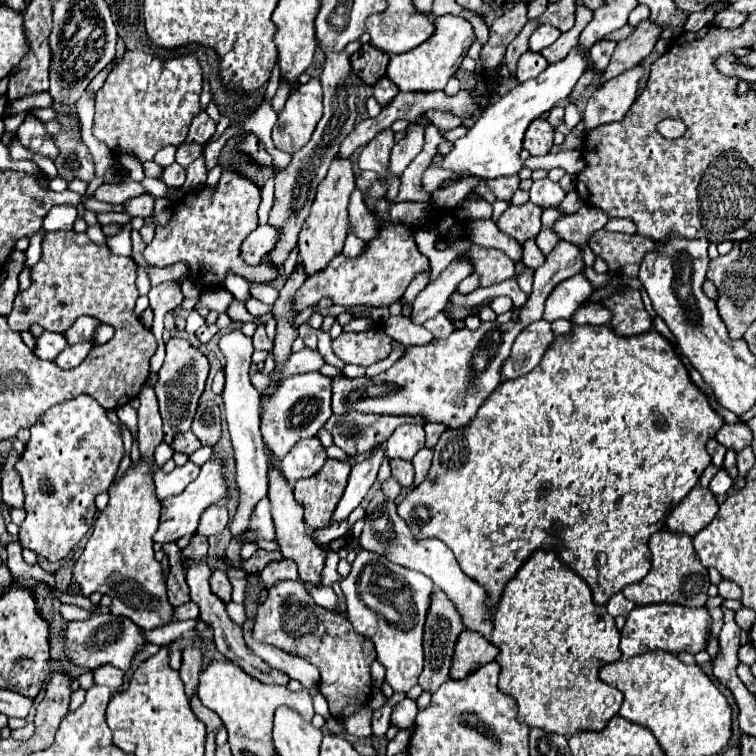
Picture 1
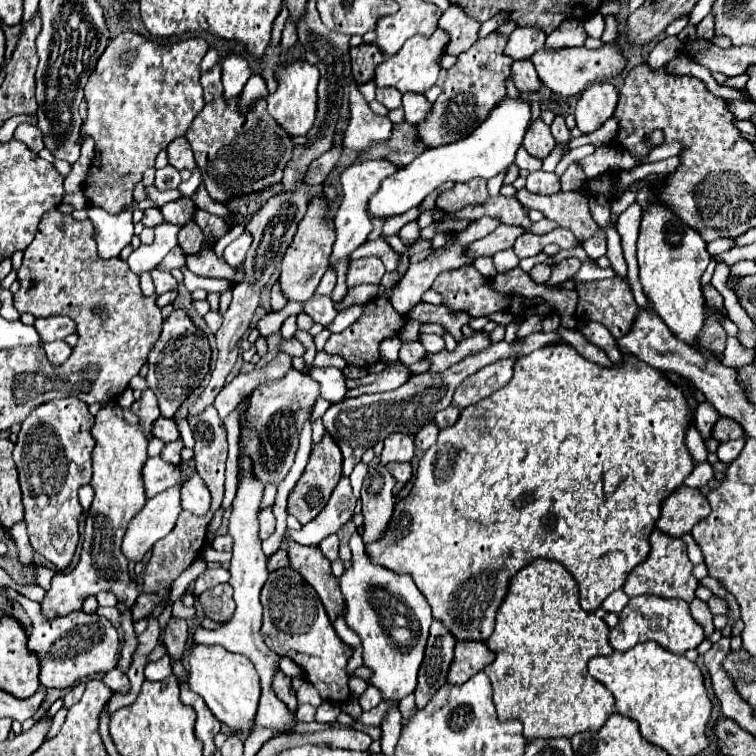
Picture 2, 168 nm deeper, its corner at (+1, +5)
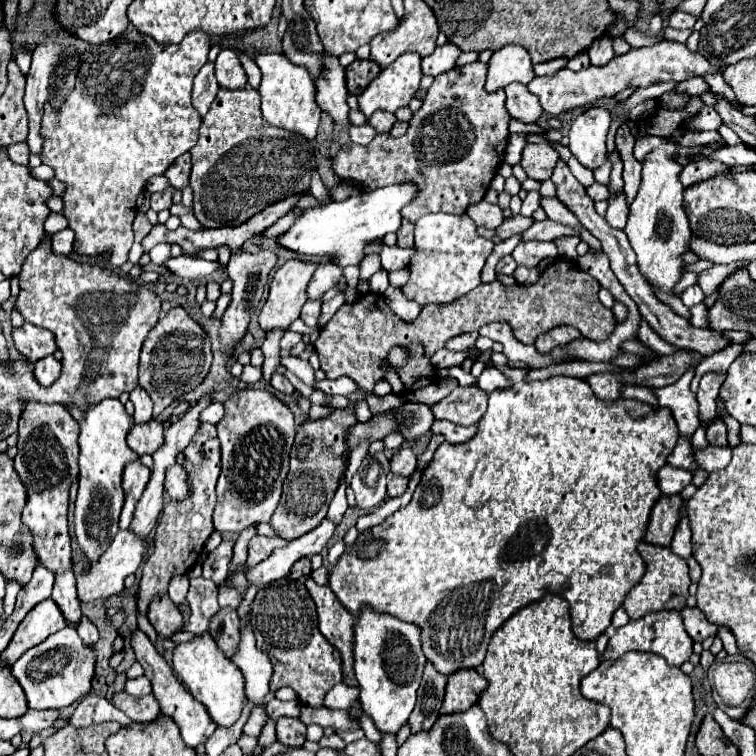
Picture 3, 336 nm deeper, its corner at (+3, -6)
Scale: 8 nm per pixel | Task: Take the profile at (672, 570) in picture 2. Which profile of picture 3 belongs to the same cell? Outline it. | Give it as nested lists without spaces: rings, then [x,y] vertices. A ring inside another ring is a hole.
[[[642,542],[638,546],[640,556],[644,558],[648,570],[642,576],[642,580],[626,594],[624,598],[624,610],[630,618],[642,618],[648,612],[656,610],[682,610],[688,600],[688,588],[690,588],[690,576],[688,576],[688,564],[680,556],[676,556],[670,548],[654,546],[648,542]]]

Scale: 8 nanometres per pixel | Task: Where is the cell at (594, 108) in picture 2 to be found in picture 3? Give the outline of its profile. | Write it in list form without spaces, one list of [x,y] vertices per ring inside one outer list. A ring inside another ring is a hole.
[[[602,106],[586,108],[568,128],[570,152],[582,166],[596,170],[606,162],[606,136],[610,128],[610,114]]]

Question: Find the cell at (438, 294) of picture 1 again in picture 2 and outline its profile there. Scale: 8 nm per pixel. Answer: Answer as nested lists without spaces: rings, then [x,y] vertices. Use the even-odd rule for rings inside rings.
[[[500,225],[496,231],[492,231],[490,235],[486,235],[484,239],[478,239],[474,243],[470,243],[468,253],[474,257],[482,257],[482,255],[494,255],[496,251],[508,249],[514,245],[516,237],[520,237],[524,233],[524,229],[520,225]]]

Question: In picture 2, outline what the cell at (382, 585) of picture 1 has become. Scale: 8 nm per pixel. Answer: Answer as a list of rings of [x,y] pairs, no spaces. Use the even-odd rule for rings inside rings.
[[[360,533],[350,537],[350,549],[354,565],[340,577],[340,589],[346,599],[346,623],[362,639],[364,665],[372,671],[368,683],[382,693],[382,701],[400,701],[416,689],[416,675],[432,623],[430,605],[410,575],[396,575],[370,563]]]

